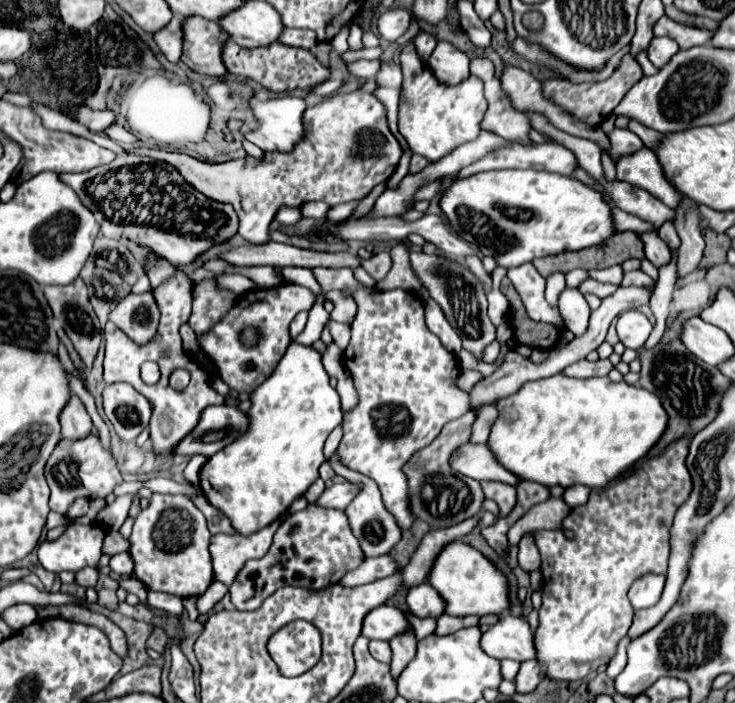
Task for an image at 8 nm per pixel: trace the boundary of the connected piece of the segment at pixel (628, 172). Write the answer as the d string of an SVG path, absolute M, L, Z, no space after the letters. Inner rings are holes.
M641 148L639 152L635 152L635 156L627 156L619 160L617 178L629 182L635 188L647 190L651 196L655 196L673 210L681 206L681 196L663 178L663 170L659 168L657 156L649 148Z

